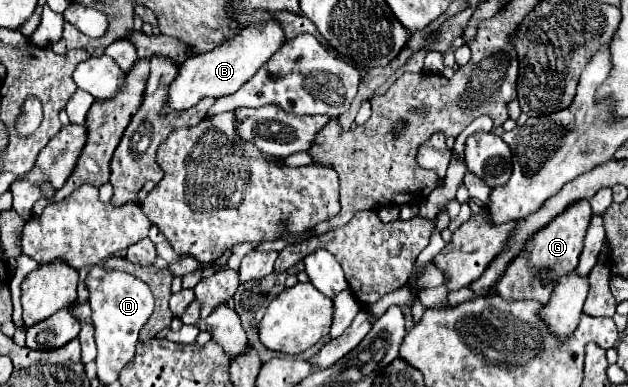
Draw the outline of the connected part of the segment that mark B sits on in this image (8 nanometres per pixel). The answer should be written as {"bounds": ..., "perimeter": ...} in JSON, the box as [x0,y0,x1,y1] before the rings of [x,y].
{"bounds":[162,21,282,115],"perimeter":[[[270,21],[270,25],[248,27],[238,37],[230,39],[224,47],[192,57],[178,67],[178,75],[168,87],[162,115],[168,115],[172,111],[186,111],[204,97],[224,97],[236,93],[276,53],[282,43],[282,27],[276,21]]]}

